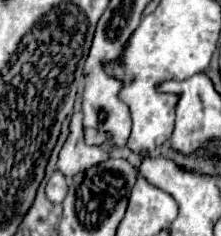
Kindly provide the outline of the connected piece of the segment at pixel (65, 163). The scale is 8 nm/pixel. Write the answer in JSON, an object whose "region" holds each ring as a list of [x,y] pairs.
{"region":[[[76,111],[70,115],[70,133],[66,137],[66,143],[62,145],[58,153],[58,169],[66,177],[74,177],[76,173],[104,161],[108,157],[106,149],[102,147],[90,147],[84,143],[84,125],[82,125],[82,113]]]}

